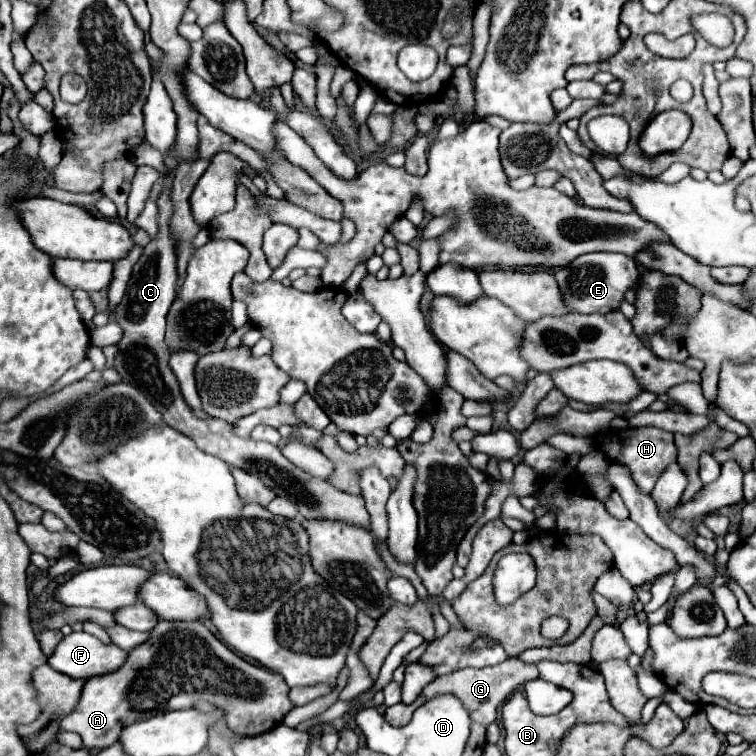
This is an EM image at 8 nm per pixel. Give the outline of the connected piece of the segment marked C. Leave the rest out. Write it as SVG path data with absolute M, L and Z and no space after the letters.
M172 175L164 177L164 193L158 199L160 207L160 233L154 241L150 241L144 247L142 257L134 265L132 279L128 281L126 295L122 303L116 309L116 323L124 329L124 337L118 343L118 355L114 361L114 369L120 373L122 381L136 385L140 391L144 391L146 399L154 405L160 407L158 411L162 413L162 419L166 425L178 429L186 437L194 439L198 449L202 449L208 455L214 455L228 465L240 467L250 475L260 477L276 495L286 497L294 501L296 505L302 503L302 517L304 519L338 519L346 523L356 523L360 527L370 525L370 515L364 507L364 499L358 495L344 493L340 489L334 489L324 479L312 477L304 473L302 469L294 467L286 457L282 457L280 447L270 445L266 441L254 441L254 439L244 439L244 437L234 437L232 425L222 421L222 419L212 419L204 415L202 409L190 409L186 401L182 401L182 393L178 389L178 379L174 377L172 369L168 367L168 357L170 351L166 349L164 343L164 333L166 333L166 315L168 309L174 301L176 293L176 253L174 253L174 241L168 233L168 217L170 217L170 183Z

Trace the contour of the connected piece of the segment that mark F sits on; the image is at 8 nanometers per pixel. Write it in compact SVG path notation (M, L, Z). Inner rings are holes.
M86 631L66 635L48 657L48 665L74 679L88 679L118 669L126 659L126 651L116 645L104 645Z

